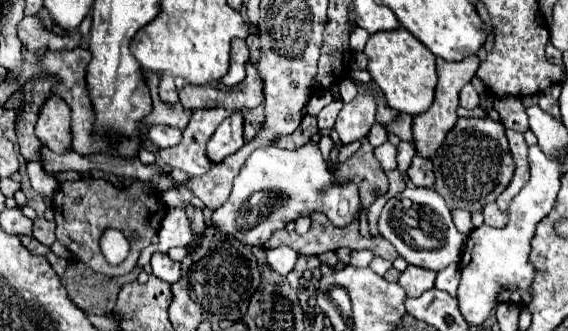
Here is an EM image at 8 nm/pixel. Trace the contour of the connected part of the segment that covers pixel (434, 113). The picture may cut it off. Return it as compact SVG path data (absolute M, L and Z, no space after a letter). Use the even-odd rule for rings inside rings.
M468 56L466 60L460 60L460 62L446 62L446 60L436 60L436 74L438 74L438 84L436 84L436 96L434 96L434 102L432 106L418 114L414 118L414 126L412 126L412 132L414 132L414 144L416 144L416 152L424 158L430 158L438 146L442 144L446 132L456 124L458 116L456 116L456 108L458 108L458 94L462 90L464 84L468 84L476 70L480 66L480 60L478 56Z

